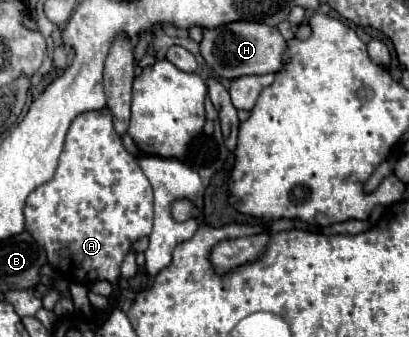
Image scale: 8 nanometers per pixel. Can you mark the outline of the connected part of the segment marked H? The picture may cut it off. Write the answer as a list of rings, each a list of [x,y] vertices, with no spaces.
[[[231,22],[213,30],[205,30],[199,50],[215,78],[235,80],[251,74],[279,72],[285,66],[283,56],[287,50],[287,42],[277,28],[271,28],[263,22]]]

